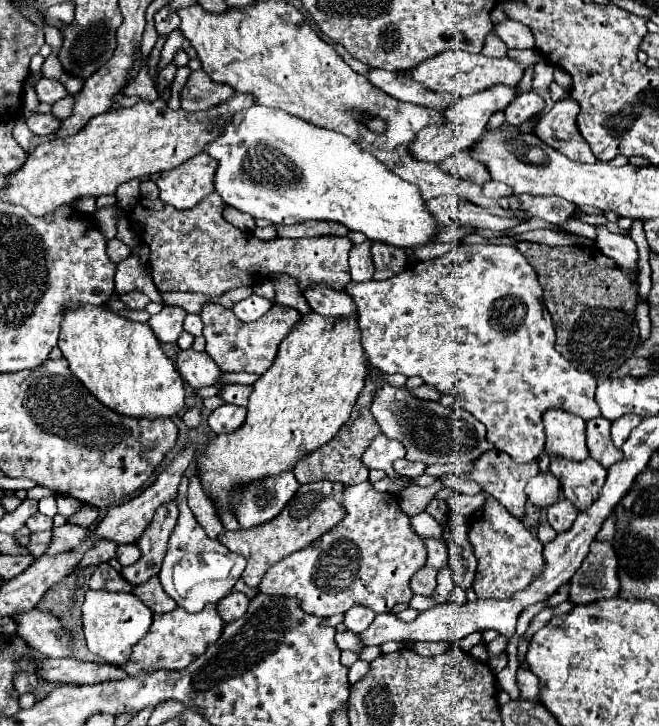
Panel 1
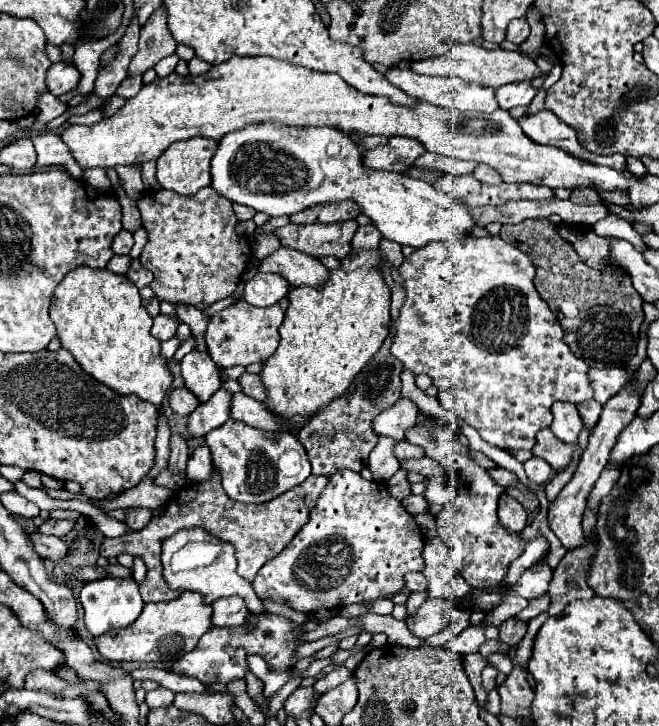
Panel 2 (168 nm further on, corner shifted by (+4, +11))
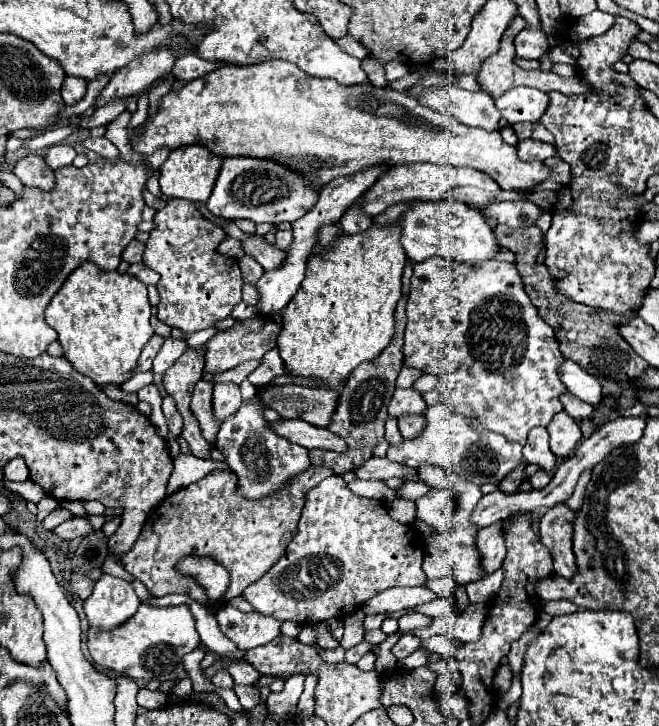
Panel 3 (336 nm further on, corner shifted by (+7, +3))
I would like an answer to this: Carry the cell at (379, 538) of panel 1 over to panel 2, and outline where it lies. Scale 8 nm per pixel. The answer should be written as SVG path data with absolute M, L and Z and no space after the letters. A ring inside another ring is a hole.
M341 470L341 472L335 472L331 478L329 478L329 484L323 488L317 504L311 508L311 514L309 514L309 522L297 532L297 536L289 542L289 546L279 554L275 556L273 560L269 560L269 564L265 564L257 578L253 580L253 588L255 588L255 594L261 598L261 600L271 600L271 602L277 602L277 604L287 604L291 606L293 610L297 612L303 612L303 614L309 614L309 612L315 612L319 608L343 608L347 604L353 604L353 602L363 602L363 600L377 600L377 598L385 598L389 594L397 594L403 590L405 582L403 582L403 576L407 572L423 572L423 546L425 546L425 536L421 532L421 528L417 526L415 518L401 506L399 500L395 500L389 492L387 492L387 484L381 484L381 482L375 482L375 480L363 480L359 476L359 472L353 472L353 470Z

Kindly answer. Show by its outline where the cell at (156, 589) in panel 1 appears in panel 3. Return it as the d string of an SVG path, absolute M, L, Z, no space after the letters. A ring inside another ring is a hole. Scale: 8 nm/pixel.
M310 466L306 472L296 476L288 490L264 500L246 500L236 494L236 474L230 470L212 470L202 480L176 490L158 504L148 516L136 544L130 552L120 556L120 564L134 578L138 578L152 596L186 594L198 604L204 604L204 590L186 576L176 572L176 562L182 556L212 556L230 570L230 588L226 600L240 596L252 580L260 580L292 542L298 532L298 520L304 508L306 492L318 486L322 480L332 476L330 468Z

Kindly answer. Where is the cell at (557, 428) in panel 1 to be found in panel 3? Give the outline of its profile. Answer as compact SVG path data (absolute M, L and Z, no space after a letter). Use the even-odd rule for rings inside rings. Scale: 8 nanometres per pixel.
M558 412L546 428L550 434L552 452L558 458L568 458L574 452L578 440L582 438L580 426L566 412Z

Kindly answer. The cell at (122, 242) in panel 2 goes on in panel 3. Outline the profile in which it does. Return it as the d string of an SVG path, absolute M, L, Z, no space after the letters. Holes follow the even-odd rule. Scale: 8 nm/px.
M132 240L124 252L122 252L122 260L128 262L128 264L134 264L134 262L142 262L142 250L144 250L144 244L138 242L138 240Z

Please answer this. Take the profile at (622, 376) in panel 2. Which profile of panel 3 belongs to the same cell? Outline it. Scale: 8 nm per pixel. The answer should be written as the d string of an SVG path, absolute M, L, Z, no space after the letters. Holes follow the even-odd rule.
M566 360L560 368L560 380L566 384L568 392L574 394L576 398L580 398L582 402L588 404L600 404L602 400L602 384L592 376L586 374L580 366L576 366L576 362Z

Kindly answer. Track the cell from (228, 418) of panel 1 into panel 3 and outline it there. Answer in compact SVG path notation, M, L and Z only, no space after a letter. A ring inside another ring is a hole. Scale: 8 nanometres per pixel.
M276 420L270 422L270 428L274 432L278 432L278 436L300 444L308 450L312 448L326 448L326 450L336 450L336 452L344 452L346 450L346 442L340 436L334 436L330 430L326 428L316 428L304 420Z

